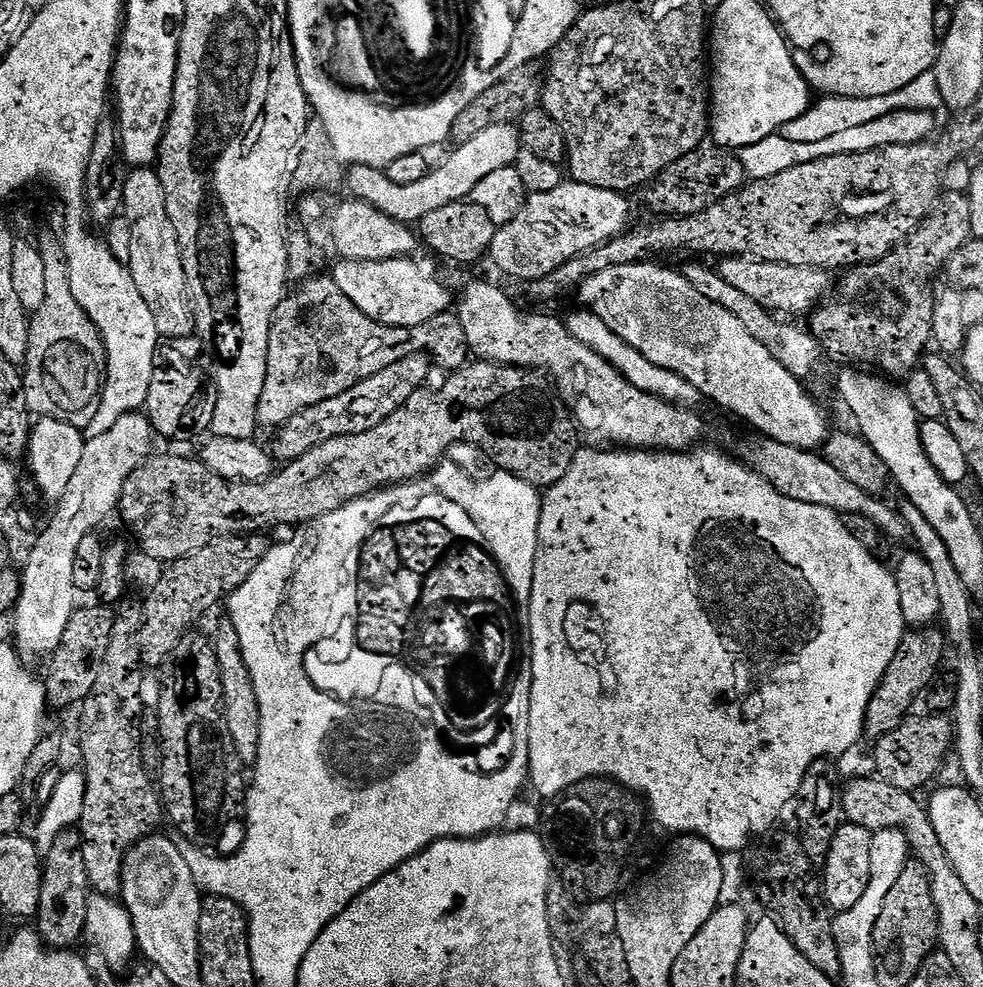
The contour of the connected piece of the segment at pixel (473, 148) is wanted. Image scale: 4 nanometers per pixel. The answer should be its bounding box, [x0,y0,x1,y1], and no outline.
[346,124,522,225]

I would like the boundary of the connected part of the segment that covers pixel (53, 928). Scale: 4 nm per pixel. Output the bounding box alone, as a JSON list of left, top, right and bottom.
[36,829,90,950]

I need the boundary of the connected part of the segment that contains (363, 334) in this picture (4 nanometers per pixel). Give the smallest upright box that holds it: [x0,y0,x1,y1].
[256,290,470,430]

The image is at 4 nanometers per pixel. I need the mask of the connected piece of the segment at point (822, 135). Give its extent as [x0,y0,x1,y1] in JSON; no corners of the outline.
[779,71,942,142]

